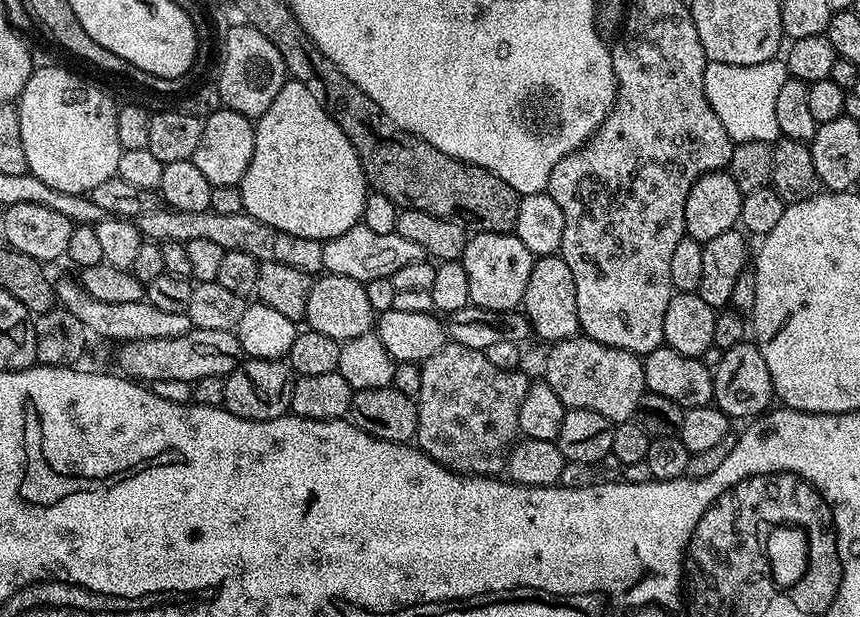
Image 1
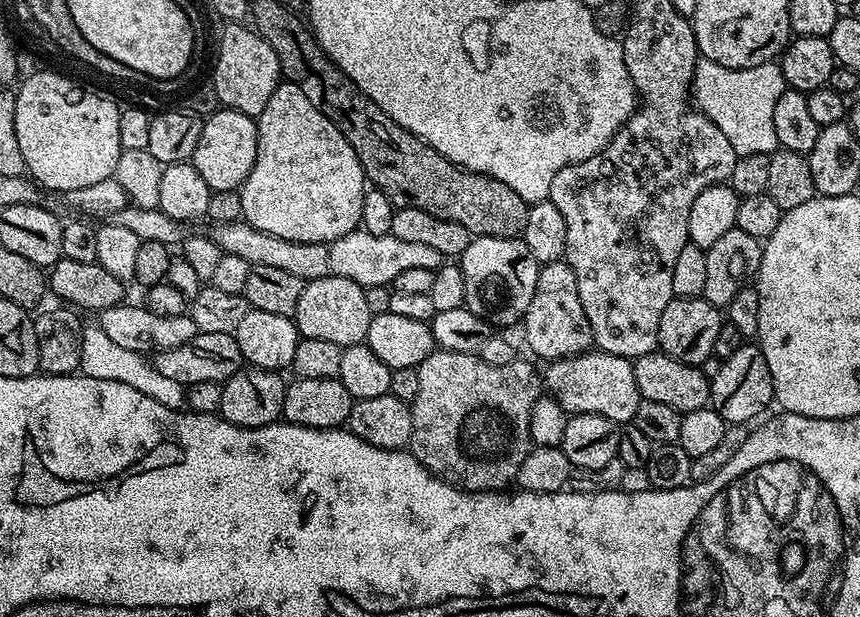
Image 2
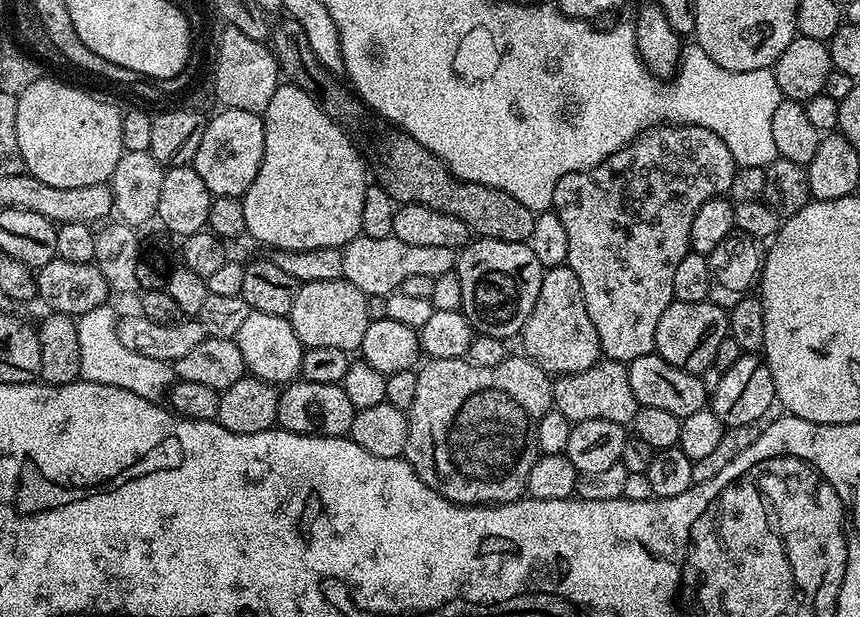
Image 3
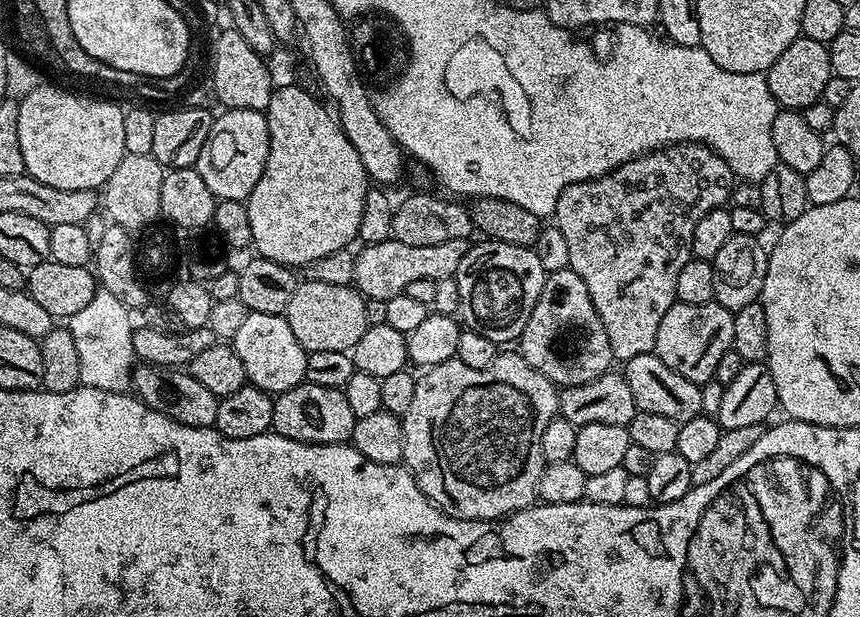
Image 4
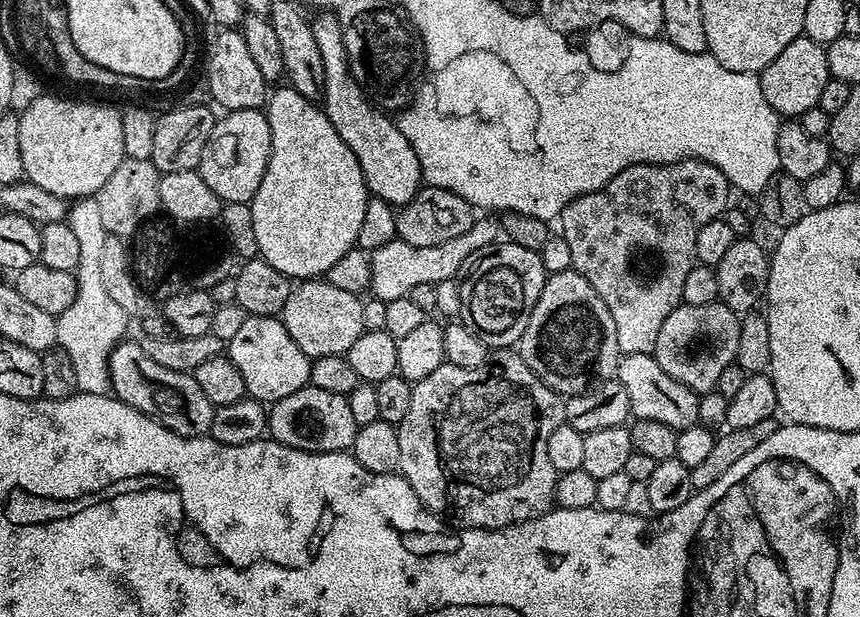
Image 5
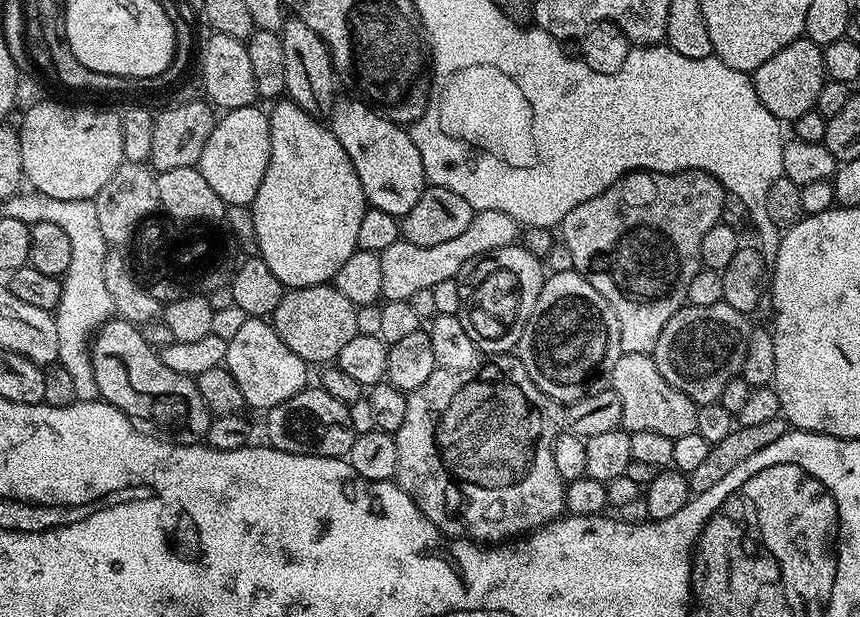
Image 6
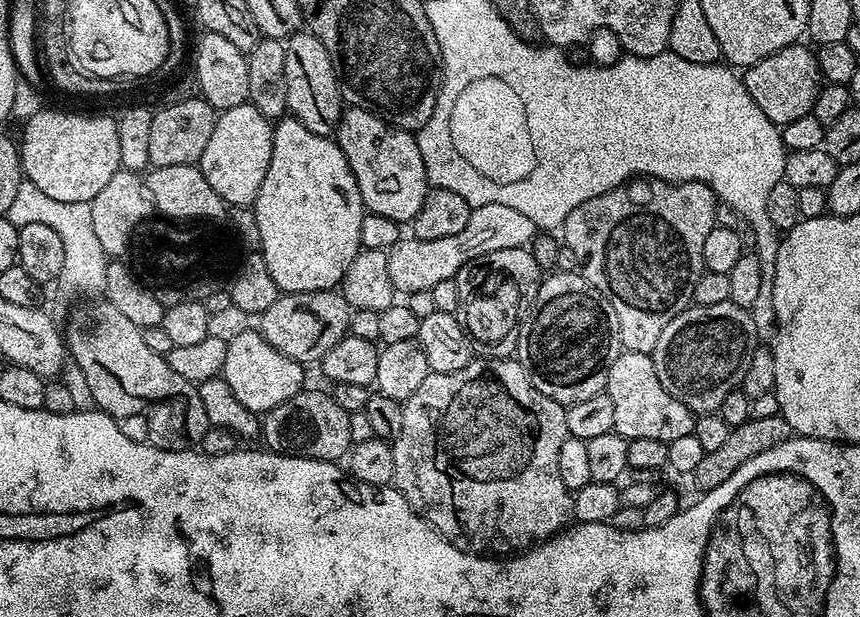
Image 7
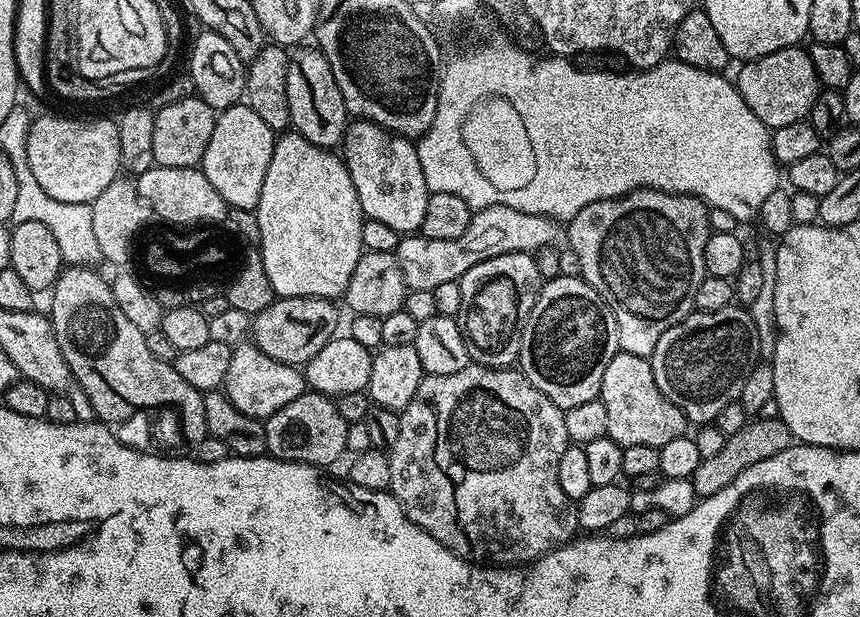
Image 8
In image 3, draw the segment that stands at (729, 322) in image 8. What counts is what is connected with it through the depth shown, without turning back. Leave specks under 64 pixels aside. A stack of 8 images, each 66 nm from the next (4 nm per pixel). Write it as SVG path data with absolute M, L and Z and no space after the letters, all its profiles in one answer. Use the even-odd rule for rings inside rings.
M673 300L670 306L666 306L666 314L662 314L658 330L654 334L655 355L670 362L670 366L678 366L678 370L704 374L704 371L712 368L714 354L722 343L722 338L727 336L728 313L725 309L708 300L702 302Z

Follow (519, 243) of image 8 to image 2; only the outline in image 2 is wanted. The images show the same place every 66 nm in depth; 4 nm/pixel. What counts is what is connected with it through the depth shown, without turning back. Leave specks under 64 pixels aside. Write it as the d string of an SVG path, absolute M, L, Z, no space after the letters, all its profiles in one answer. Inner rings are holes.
M357 230L338 238L333 244L328 245L330 250L330 268L332 275L350 278L350 282L358 282L364 288L370 286L391 285L398 274L405 270L421 269L435 272L446 257L438 254L430 246L422 246L415 242L402 242L402 238L394 238L390 234L370 234L363 230Z

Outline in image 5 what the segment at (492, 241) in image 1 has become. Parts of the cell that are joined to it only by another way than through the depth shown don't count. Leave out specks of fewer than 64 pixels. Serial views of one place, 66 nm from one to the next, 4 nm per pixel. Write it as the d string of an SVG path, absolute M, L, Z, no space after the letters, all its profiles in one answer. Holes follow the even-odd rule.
M497 242L470 254L459 275L462 323L489 349L508 350L519 345L546 279L539 252L511 242Z

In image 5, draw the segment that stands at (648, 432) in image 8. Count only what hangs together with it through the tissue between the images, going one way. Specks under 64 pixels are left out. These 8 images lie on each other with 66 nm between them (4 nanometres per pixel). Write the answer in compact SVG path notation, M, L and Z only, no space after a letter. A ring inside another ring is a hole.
M621 355L615 379L619 380L626 390L626 398L630 398L630 410L635 419L663 422L664 425L677 430L701 423L701 397L694 390L682 386L682 382L670 378L670 374L666 374L666 370L658 366L655 355Z

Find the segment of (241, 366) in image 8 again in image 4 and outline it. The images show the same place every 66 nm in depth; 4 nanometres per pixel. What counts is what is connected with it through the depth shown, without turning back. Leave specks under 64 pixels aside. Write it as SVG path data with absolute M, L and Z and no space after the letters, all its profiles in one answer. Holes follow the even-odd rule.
M249 312L246 322L242 322L238 334L234 334L230 341L230 346L242 361L242 367L246 369L246 381L251 387L269 394L279 394L305 383L308 353L298 338L294 338L287 315Z

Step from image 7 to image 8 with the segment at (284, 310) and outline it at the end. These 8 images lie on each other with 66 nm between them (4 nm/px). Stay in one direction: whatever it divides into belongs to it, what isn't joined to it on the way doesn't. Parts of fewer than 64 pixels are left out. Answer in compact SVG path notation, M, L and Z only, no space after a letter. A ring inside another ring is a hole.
M313 296L279 297L266 306L266 310L252 317L251 343L256 344L262 354L270 354L274 362L303 366L337 335L336 323L340 316L336 313L336 306L333 301Z

